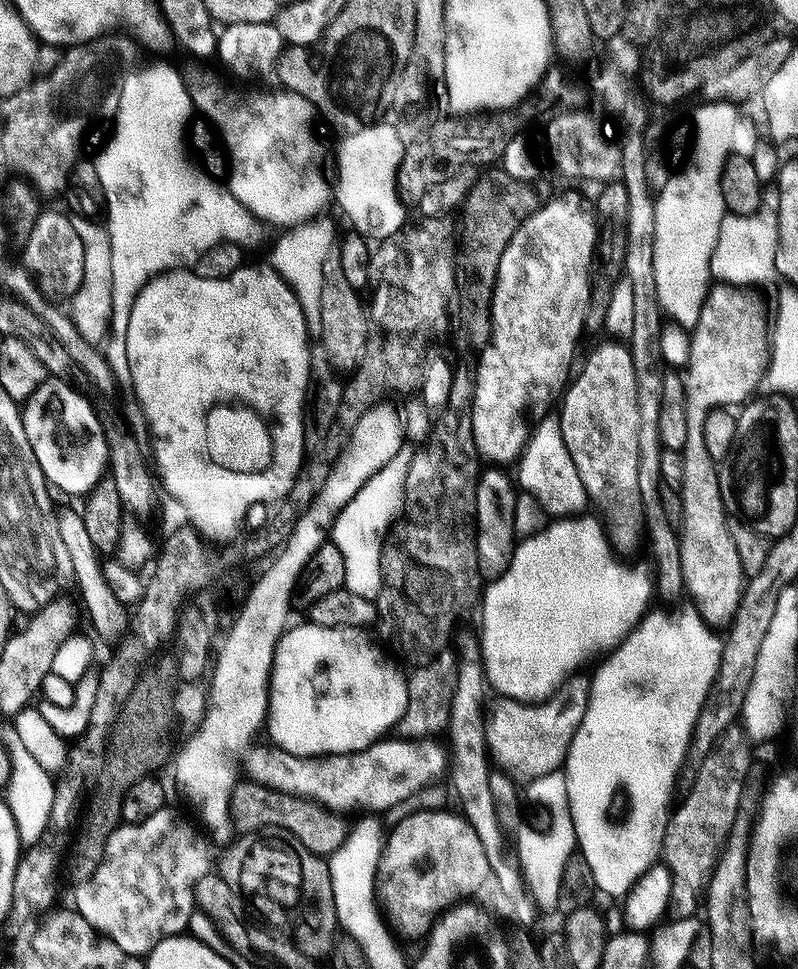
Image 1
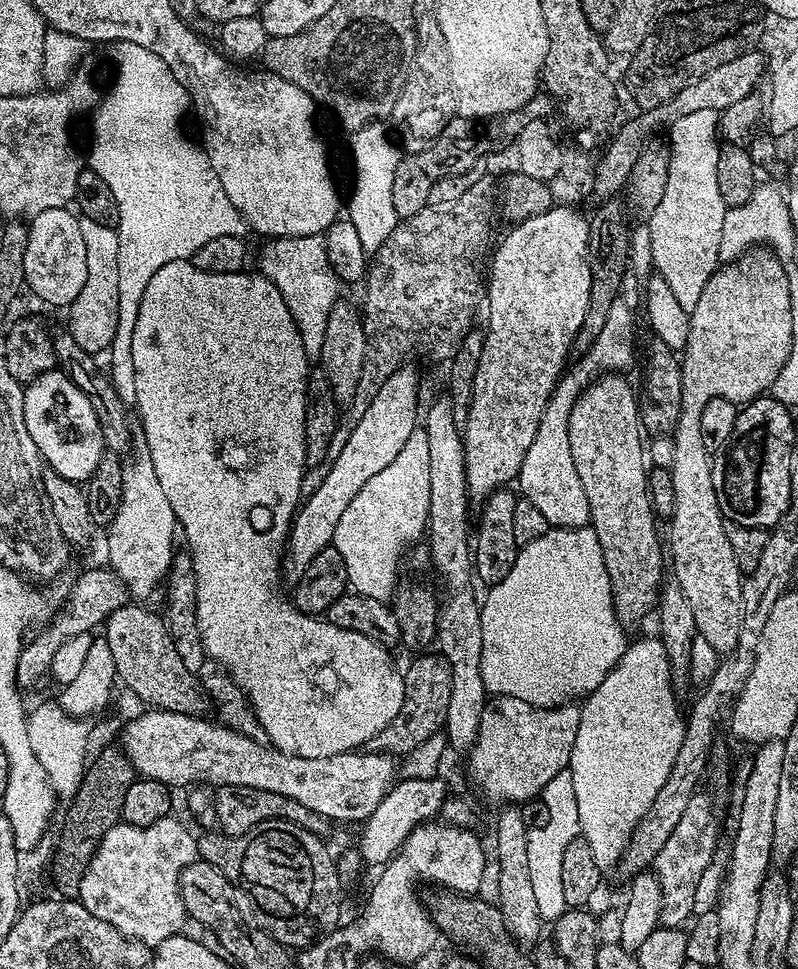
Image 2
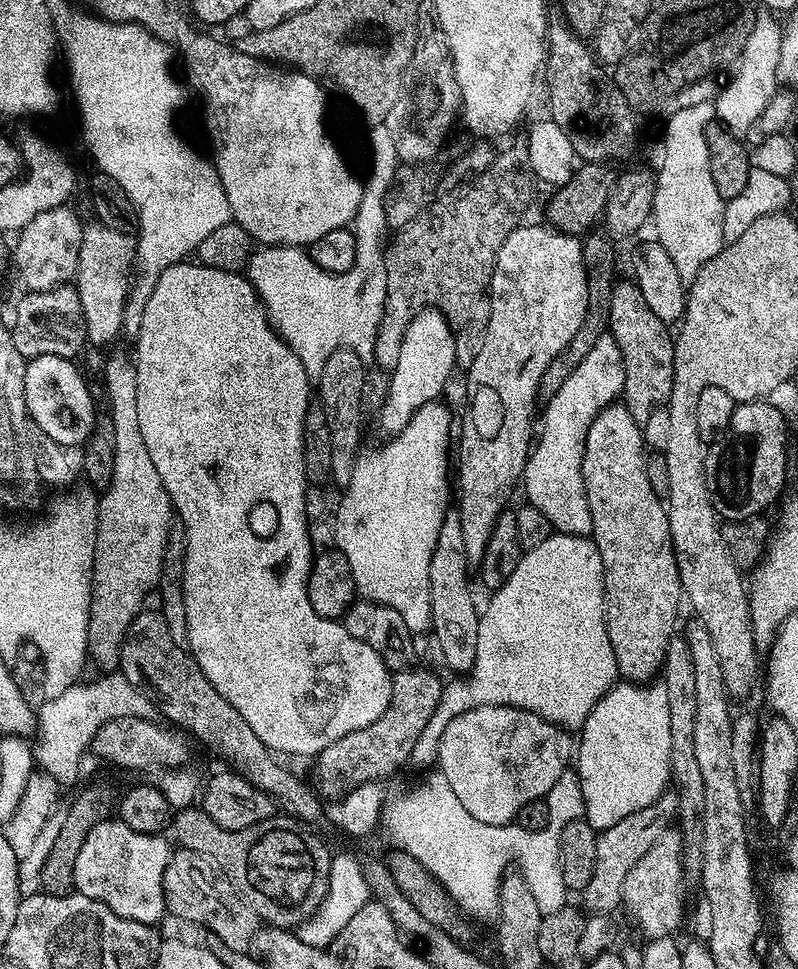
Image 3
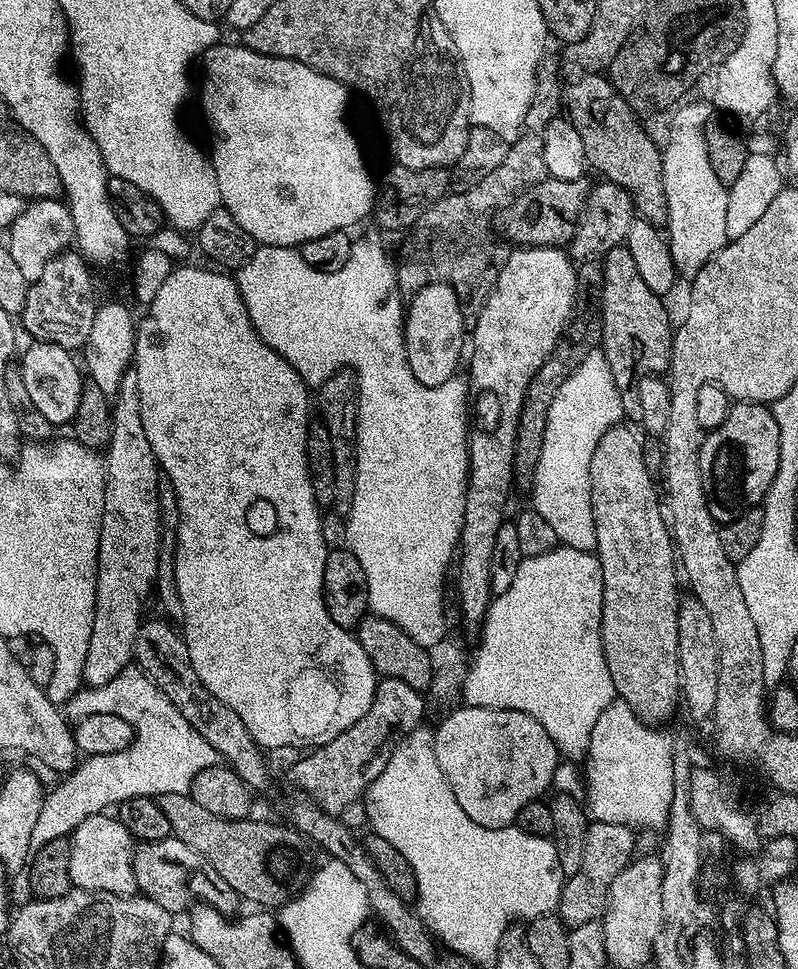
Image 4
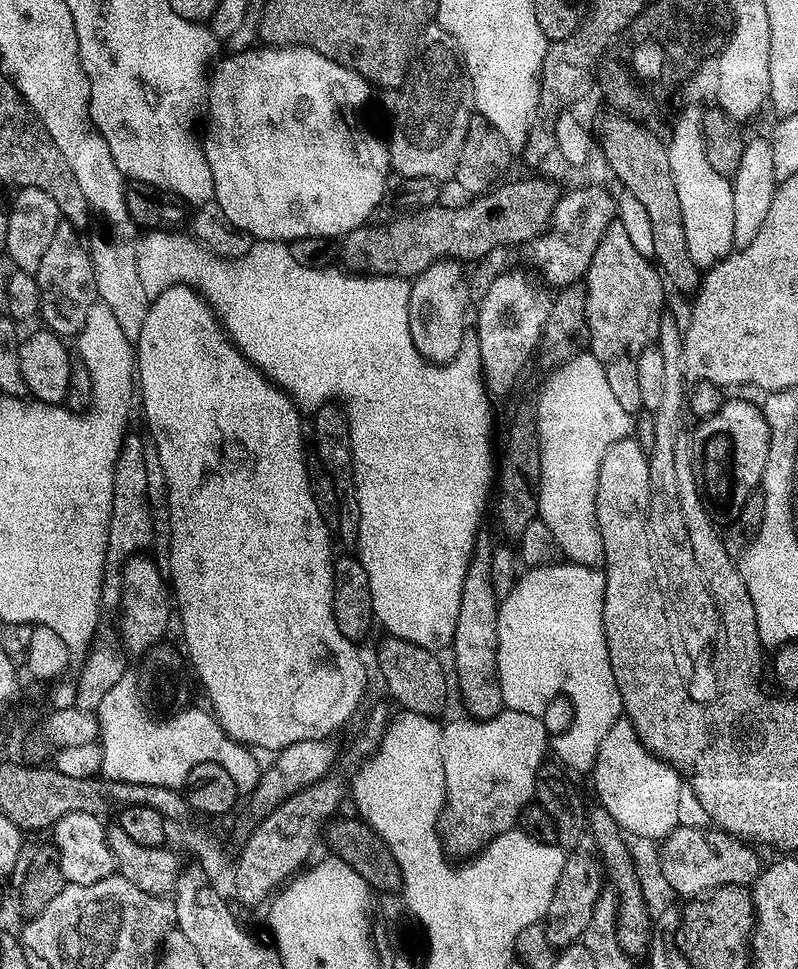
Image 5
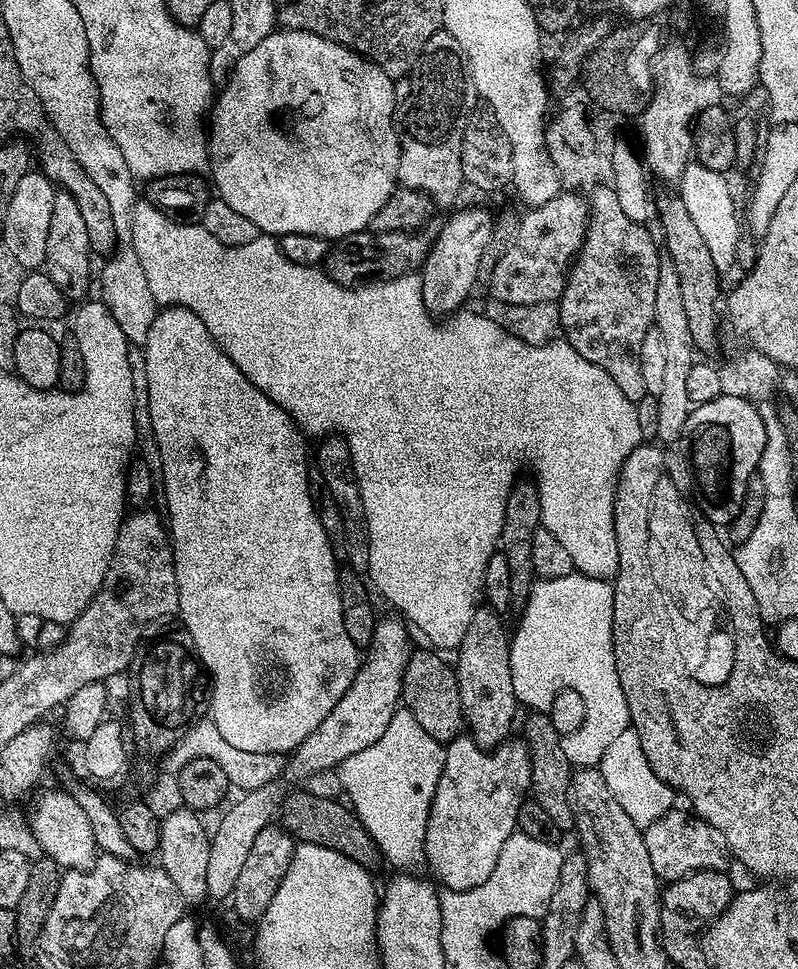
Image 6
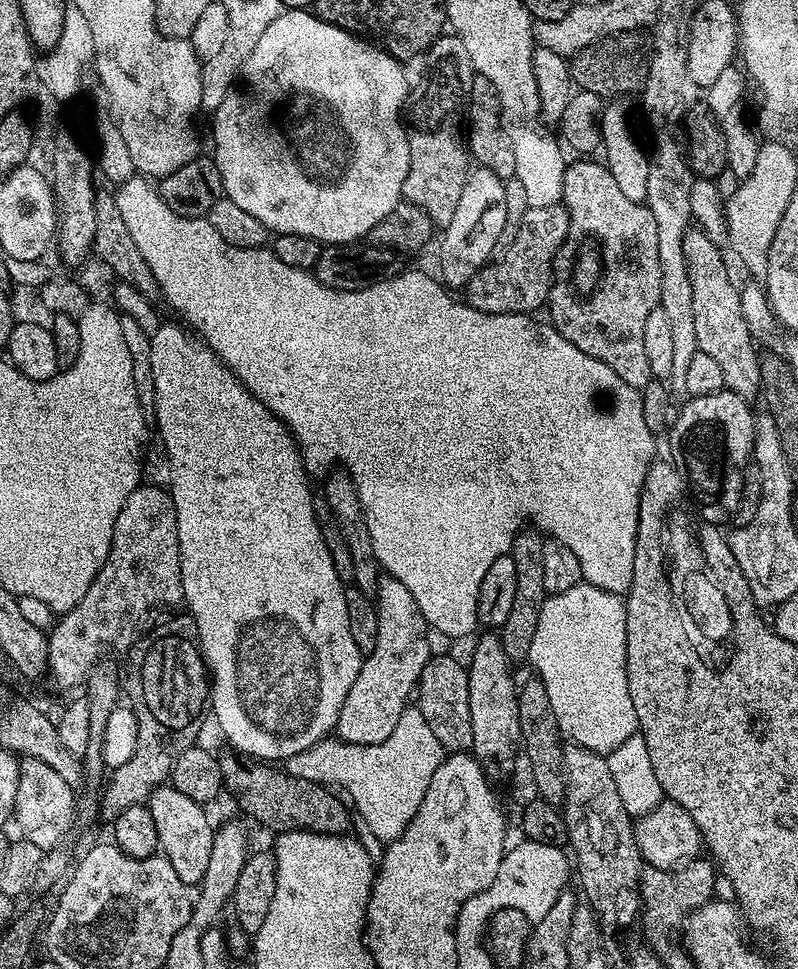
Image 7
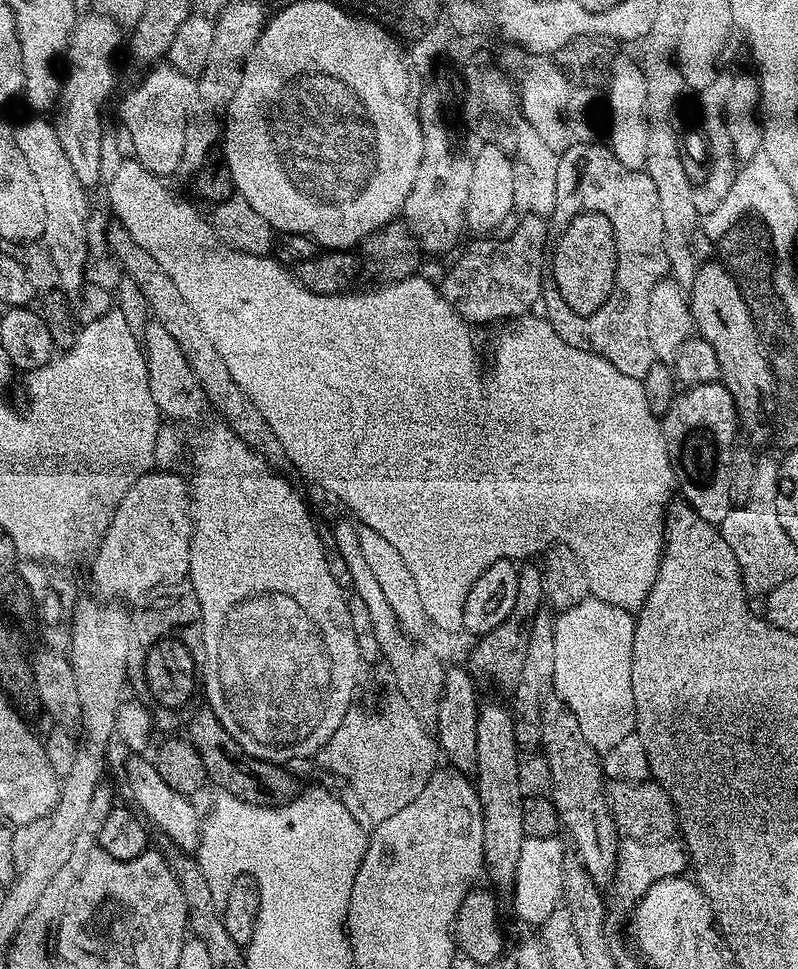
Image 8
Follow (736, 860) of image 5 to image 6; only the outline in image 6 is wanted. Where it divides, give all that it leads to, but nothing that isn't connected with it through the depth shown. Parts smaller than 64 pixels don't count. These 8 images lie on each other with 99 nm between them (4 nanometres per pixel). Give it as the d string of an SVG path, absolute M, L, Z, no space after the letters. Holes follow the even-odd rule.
M673 810L643 829L646 850L661 881L681 880L689 872L720 870L725 867L726 848L718 833L705 820L697 818L691 811Z

